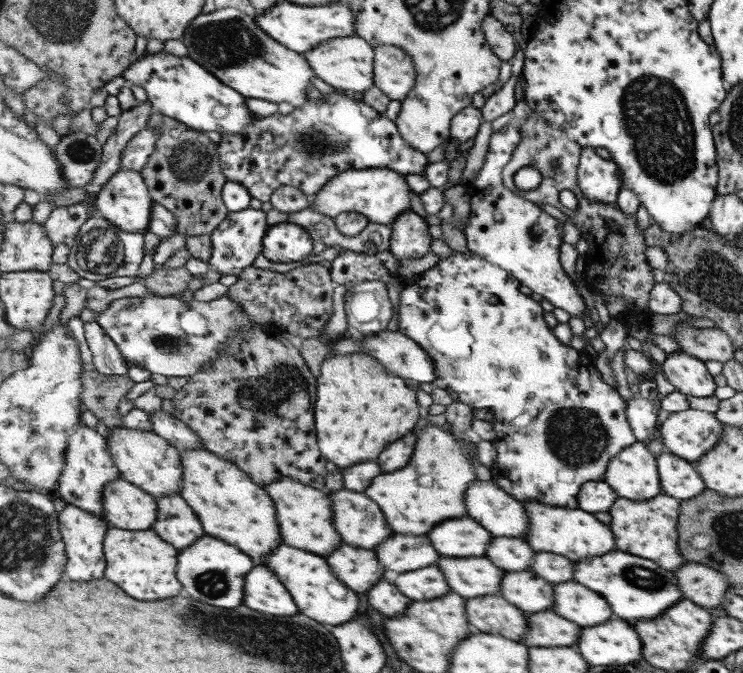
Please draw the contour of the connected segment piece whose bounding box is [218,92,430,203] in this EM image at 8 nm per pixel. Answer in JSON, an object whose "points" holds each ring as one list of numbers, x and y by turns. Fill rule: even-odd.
{"points":[[323,94,321,100,311,100,306,107,294,109,288,114,272,114,264,117,255,114,255,124,247,128,247,134,222,134,219,156,222,159,222,169,228,180,240,182,249,188,249,193,261,203,270,202,275,190,282,186,293,186,315,200,319,192,329,184,334,176,350,170,368,168,389,168,395,172,418,174,421,176,429,166,429,160,424,152,413,148,403,140,398,125,386,118,376,108,364,101,347,94]]}

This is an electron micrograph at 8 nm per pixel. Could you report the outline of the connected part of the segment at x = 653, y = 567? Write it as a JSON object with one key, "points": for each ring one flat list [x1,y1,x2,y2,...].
{"points":[[618,550,607,556,595,556,593,559,574,562,577,569,574,580,602,593,617,618,627,622,657,619,685,600,678,585,678,574,670,569,663,569,655,560]]}

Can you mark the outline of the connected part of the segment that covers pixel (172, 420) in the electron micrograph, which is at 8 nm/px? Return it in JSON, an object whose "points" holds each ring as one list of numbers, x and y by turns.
{"points":[[165,411,150,413,152,431,170,441,180,451,203,449,198,433,191,430,181,419]]}

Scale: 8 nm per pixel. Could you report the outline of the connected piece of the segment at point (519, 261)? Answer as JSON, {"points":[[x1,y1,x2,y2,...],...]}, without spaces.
{"points":[[512,121,492,135,490,147,486,152,487,160,477,176,468,184,467,187,460,188,456,197,460,200,468,200,471,209,469,211,468,223,463,229,468,240,469,251,493,264,510,272,523,286,527,286,532,292,540,294,557,308,562,308,571,316,581,319,583,312,587,312,587,306,575,287,569,274,563,270,560,261,561,245,564,243,564,222,561,223,557,218,553,218,539,208,540,204,534,201,527,201,525,197,519,196,504,183,504,168,511,162,515,150,523,141,523,130,520,122]]}

